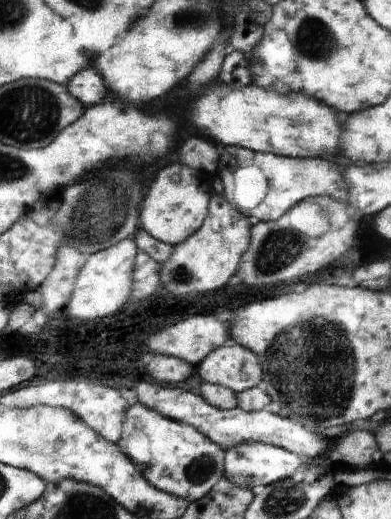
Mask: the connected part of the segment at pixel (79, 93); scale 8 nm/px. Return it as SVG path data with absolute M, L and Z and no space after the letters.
M94 67L78 73L68 87L73 97L86 107L101 105L108 97L109 87Z

